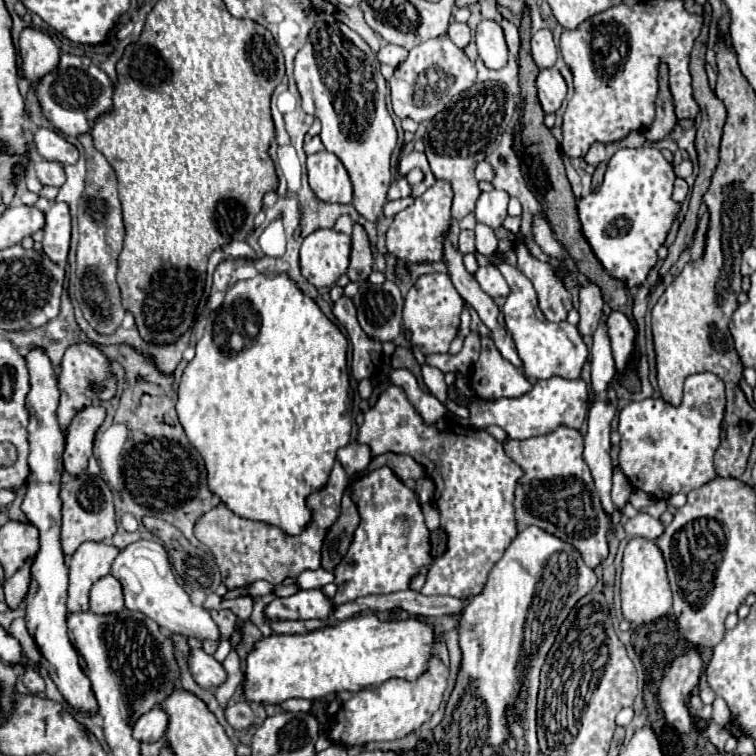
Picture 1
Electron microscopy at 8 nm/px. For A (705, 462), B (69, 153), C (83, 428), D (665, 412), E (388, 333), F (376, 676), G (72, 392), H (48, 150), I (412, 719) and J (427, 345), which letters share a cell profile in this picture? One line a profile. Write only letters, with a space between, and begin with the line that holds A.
A D
B H
C
E
F
G
I
J

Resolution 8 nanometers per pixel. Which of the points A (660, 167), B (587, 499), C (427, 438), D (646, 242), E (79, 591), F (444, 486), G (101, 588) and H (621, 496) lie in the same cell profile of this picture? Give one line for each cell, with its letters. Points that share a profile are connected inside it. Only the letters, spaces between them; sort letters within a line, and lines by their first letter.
A D
B
C F
E
G
H

